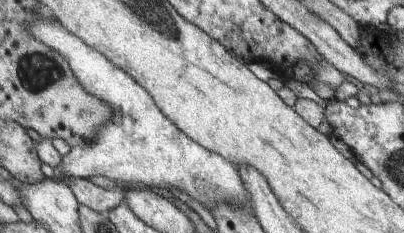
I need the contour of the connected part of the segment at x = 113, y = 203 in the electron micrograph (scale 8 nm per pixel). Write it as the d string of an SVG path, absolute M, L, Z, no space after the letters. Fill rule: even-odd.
M57 168L56 171L59 180L71 188L71 192L77 198L78 203L99 212L101 215L108 215L113 208L125 203L124 192L119 188L104 190L87 179L75 178L71 174L64 173L61 168Z

